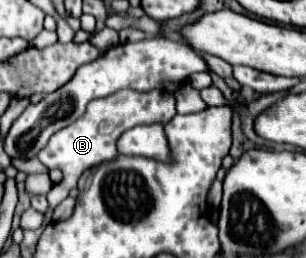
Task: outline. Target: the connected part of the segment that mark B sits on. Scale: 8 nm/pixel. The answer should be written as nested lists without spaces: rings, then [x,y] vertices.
[[[120,90],[108,98],[100,98],[88,104],[86,114],[76,120],[74,124],[70,124],[68,128],[62,128],[60,132],[56,132],[48,146],[40,152],[38,160],[46,166],[46,168],[58,168],[64,174],[64,180],[60,184],[56,184],[52,188],[52,192],[48,194],[48,202],[50,202],[50,212],[46,214],[46,222],[44,226],[50,222],[52,210],[56,204],[60,204],[72,188],[76,188],[80,176],[102,164],[108,160],[114,160],[118,156],[118,148],[116,148],[116,140],[120,138],[120,134],[124,130],[130,130],[138,124],[154,124],[154,122],[170,122],[176,116],[176,102],[174,102],[174,94],[172,92],[132,92],[132,90]]]

